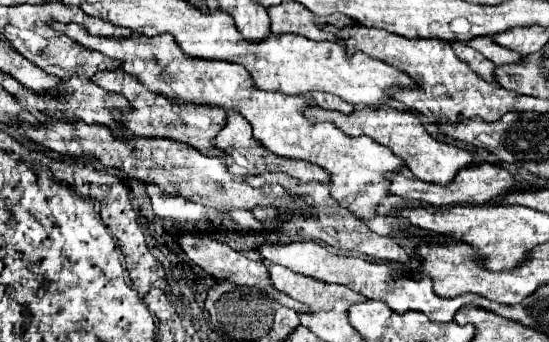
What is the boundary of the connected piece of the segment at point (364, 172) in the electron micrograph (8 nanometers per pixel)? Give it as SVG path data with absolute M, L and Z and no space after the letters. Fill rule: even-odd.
M52 22L52 26L90 50L98 50L108 58L122 60L122 70L132 74L152 92L158 92L176 102L198 102L206 106L218 106L226 112L234 110L242 114L250 122L254 138L270 152L284 158L308 160L328 170L332 176L332 196L340 206L350 208L352 214L362 220L372 220L380 202L390 196L388 174L398 174L406 168L406 164L396 158L390 148L374 142L372 138L350 138L330 122L310 122L306 118L306 110L316 106L314 100L306 96L286 96L280 92L258 90L254 88L244 66L190 58L182 54L172 34L158 34L152 38L144 34L132 34L130 38L102 38L90 36L78 24Z

